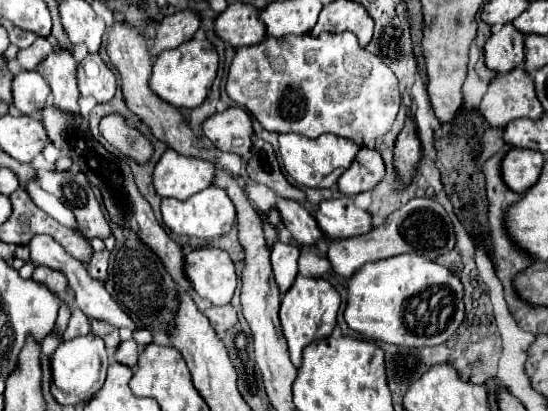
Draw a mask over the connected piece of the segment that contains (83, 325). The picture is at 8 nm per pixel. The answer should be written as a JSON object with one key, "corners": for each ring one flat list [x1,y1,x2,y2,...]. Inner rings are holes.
{"corners":[[75,308,73,314,71,314,71,320,69,320,69,326,63,332,63,340,73,340,77,336,87,336,89,332,91,332,89,318,79,308]]}

